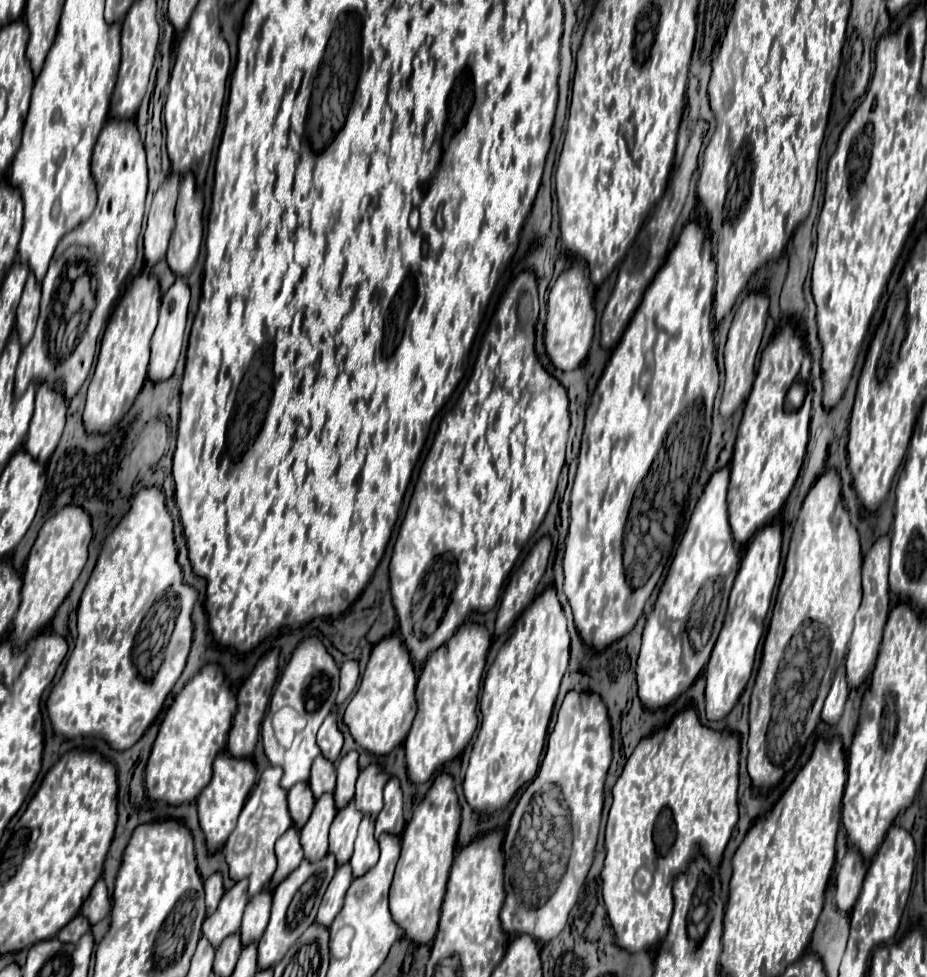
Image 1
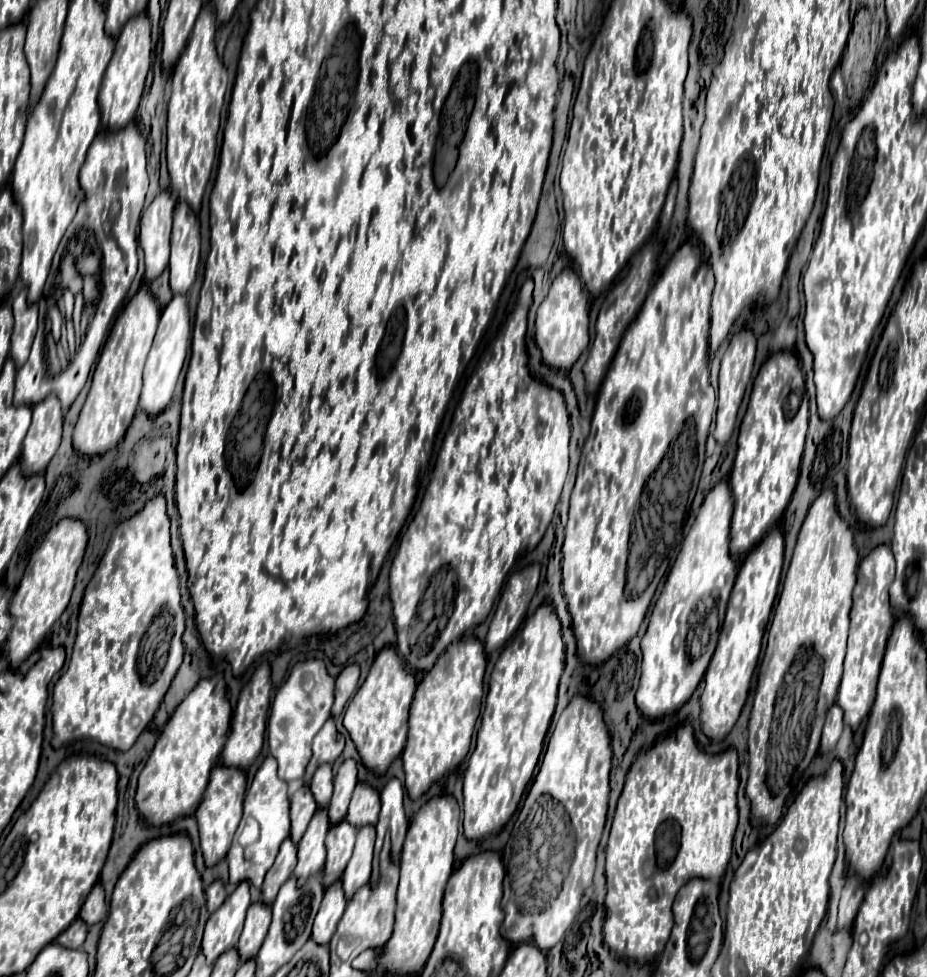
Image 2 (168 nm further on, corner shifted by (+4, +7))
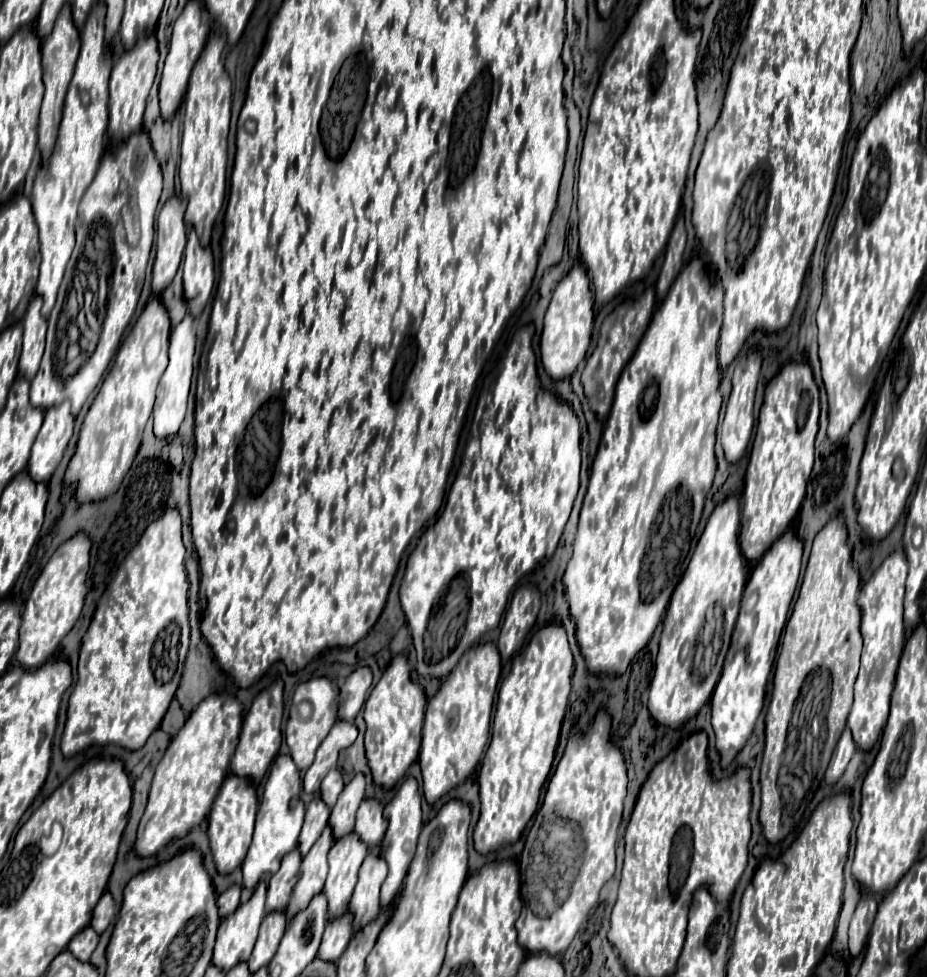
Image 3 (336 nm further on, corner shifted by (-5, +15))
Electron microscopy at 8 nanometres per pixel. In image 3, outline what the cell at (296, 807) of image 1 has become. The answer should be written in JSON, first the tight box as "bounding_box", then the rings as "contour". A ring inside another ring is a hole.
{"bounding_box":[298,795,330,855],"contour":[[[314,795],[314,799],[306,807],[306,819],[304,819],[300,841],[298,841],[298,851],[302,855],[306,855],[314,845],[314,841],[320,837],[322,829],[328,825],[328,817],[330,817],[330,809],[326,807],[320,795]]]}

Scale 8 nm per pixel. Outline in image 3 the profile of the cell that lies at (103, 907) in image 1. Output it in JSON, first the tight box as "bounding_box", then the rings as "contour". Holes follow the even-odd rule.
{"bounding_box":[90,891,116,935],"contour":[[[106,891],[104,897],[100,897],[100,901],[98,901],[98,905],[96,905],[94,913],[92,913],[92,923],[90,923],[98,935],[110,925],[114,913],[116,913],[116,909],[114,909],[114,899],[112,899],[112,895]]]}

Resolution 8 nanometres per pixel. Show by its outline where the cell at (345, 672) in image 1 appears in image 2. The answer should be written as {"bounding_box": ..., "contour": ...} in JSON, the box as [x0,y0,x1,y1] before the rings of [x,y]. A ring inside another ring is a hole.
{"bounding_box":[333,665,359,715],"contour":[[[347,665],[341,675],[335,681],[335,703],[333,703],[333,715],[341,715],[347,701],[355,695],[359,685],[359,665]]]}

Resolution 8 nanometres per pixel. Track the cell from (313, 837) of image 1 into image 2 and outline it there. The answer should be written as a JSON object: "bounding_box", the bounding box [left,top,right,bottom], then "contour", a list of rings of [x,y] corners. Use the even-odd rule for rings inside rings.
{"bounding_box":[293,809,329,887],"contour":[[[319,809],[315,817],[311,819],[311,825],[307,827],[307,833],[303,835],[299,843],[299,863],[293,871],[293,875],[299,881],[299,887],[315,873],[323,869],[325,863],[325,835],[329,831],[329,817],[327,809]]]}

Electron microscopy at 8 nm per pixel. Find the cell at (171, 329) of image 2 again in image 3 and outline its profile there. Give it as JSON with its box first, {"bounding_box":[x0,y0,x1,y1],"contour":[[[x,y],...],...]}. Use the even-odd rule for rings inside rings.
{"bounding_box":[154,313,196,439],"contour":[[[186,313],[184,321],[176,325],[170,333],[170,363],[158,383],[156,391],[156,403],[154,403],[154,435],[160,439],[166,439],[170,435],[176,435],[184,413],[186,413],[186,401],[192,381],[192,369],[194,369],[194,343],[196,343],[196,331],[194,331],[194,317]]]}

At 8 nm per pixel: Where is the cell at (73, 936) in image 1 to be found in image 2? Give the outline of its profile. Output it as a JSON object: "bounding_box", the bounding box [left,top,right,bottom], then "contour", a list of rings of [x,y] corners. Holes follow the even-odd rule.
{"bounding_box":[55,919,87,949],"contour":[[[75,919],[69,929],[65,929],[55,941],[65,949],[79,949],[87,937],[87,925],[83,919]]]}

